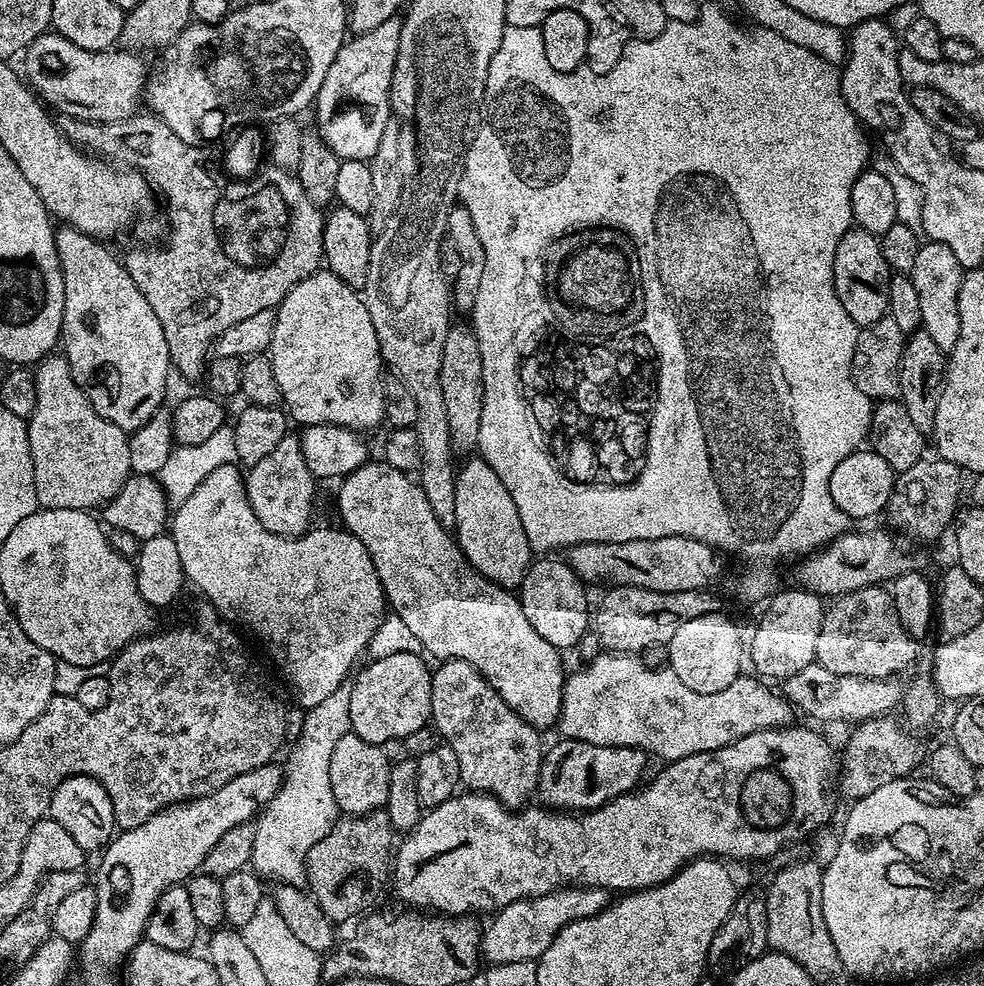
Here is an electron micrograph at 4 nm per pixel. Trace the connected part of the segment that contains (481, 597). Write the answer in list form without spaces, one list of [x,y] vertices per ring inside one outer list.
[[[372,458],[369,459],[368,463],[358,466],[358,470],[354,470],[349,476],[343,477],[339,481],[338,487],[340,487],[340,493],[336,496],[336,508],[340,511],[341,521],[339,520],[339,523],[347,531],[352,532],[354,538],[358,538],[358,542],[362,542],[362,546],[366,546],[366,550],[374,562],[374,570],[378,570],[378,578],[382,582],[387,607],[398,618],[402,618],[402,622],[406,622],[406,627],[413,632],[417,645],[421,649],[425,648],[423,651],[429,657],[437,656],[435,659],[440,662],[446,660],[470,662],[470,666],[478,669],[486,678],[486,682],[490,682],[490,686],[494,686],[494,690],[504,699],[506,706],[513,708],[522,719],[533,724],[538,730],[545,730],[544,728],[550,727],[551,724],[553,727],[560,718],[566,679],[564,664],[560,661],[561,649],[550,646],[550,642],[546,642],[546,638],[542,638],[542,634],[538,634],[538,630],[534,630],[534,626],[530,626],[530,621],[526,619],[526,613],[522,611],[520,597],[515,591],[490,582],[481,572],[474,570],[474,566],[470,566],[470,562],[464,556],[464,551],[456,543],[455,535],[449,529],[444,528],[442,522],[438,522],[438,518],[434,518],[434,510],[430,510],[430,502],[426,502],[426,494],[420,489],[419,483],[409,473],[394,470],[394,466],[390,466],[383,458]]]

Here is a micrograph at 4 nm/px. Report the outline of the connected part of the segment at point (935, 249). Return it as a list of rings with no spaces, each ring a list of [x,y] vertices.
[[[921,243],[918,258],[914,262],[914,270],[910,274],[914,289],[918,292],[919,308],[922,309],[920,327],[930,334],[932,341],[938,345],[938,350],[945,354],[954,350],[954,342],[958,342],[960,319],[958,318],[958,290],[962,290],[962,278],[966,269],[954,258],[950,246]]]

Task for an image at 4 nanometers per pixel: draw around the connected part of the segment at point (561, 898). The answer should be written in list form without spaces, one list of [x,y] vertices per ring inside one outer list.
[[[569,886],[557,888],[556,891],[548,892],[544,896],[535,896],[529,900],[508,904],[491,917],[492,925],[488,929],[486,927],[483,929],[483,959],[489,965],[527,960],[535,962],[566,925],[598,914],[603,908],[608,907],[609,903],[609,893],[603,888]]]

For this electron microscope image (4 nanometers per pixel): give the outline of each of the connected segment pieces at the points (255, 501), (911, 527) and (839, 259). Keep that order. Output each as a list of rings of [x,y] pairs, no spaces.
[[[299,435],[284,436],[271,454],[266,454],[266,458],[251,465],[247,469],[244,485],[250,506],[254,506],[254,514],[258,514],[258,522],[262,522],[266,530],[283,536],[301,536],[308,531],[313,523],[312,503],[316,500],[318,481],[306,466]]]
[[[925,458],[910,466],[910,470],[899,473],[886,509],[886,517],[893,524],[891,527],[912,542],[938,539],[947,530],[948,524],[950,528],[961,507],[960,476],[962,470],[957,464],[939,458]]]
[[[855,226],[849,228],[848,233],[838,242],[838,250],[834,254],[834,290],[846,314],[850,314],[850,318],[854,318],[860,328],[889,315],[888,291],[893,275],[886,258],[882,258],[878,237]]]

